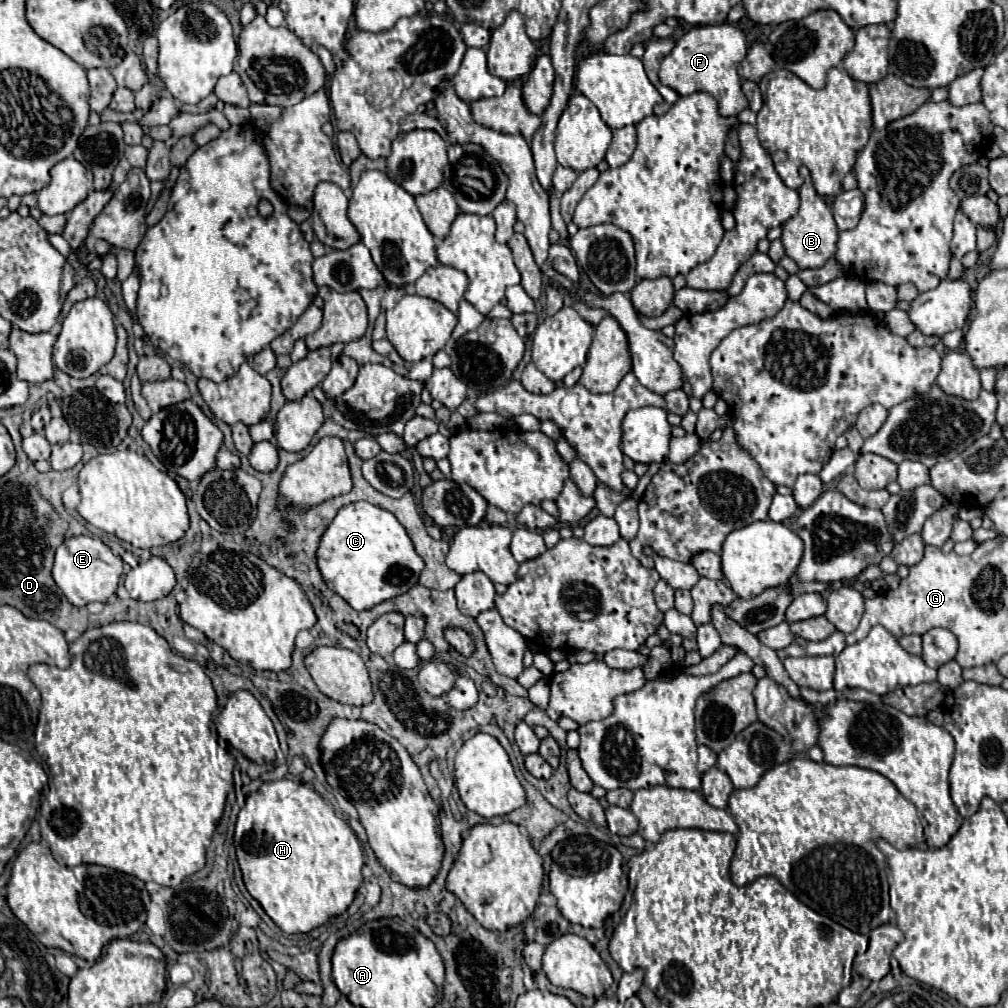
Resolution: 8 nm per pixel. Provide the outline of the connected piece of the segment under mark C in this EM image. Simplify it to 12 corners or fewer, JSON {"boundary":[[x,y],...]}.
{"boundary":[[338,511],[316,557],[356,611],[406,593],[424,567],[398,519]]}

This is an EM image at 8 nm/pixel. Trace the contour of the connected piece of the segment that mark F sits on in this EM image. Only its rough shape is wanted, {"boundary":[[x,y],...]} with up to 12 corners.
{"boundary":[[730,25],[684,33],[660,65],[678,95],[710,93],[722,117],[748,107]]}

